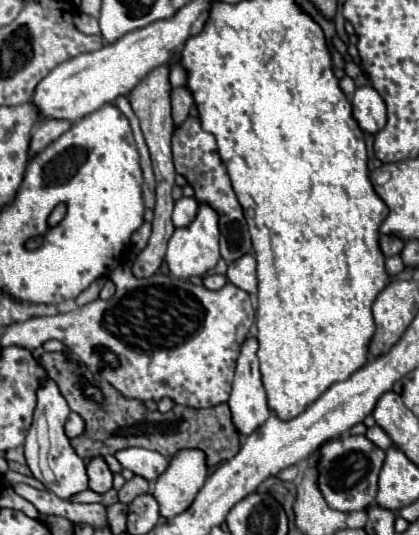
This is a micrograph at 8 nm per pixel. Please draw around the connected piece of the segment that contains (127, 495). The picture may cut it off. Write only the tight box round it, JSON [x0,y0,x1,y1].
[118,477,150,505]

